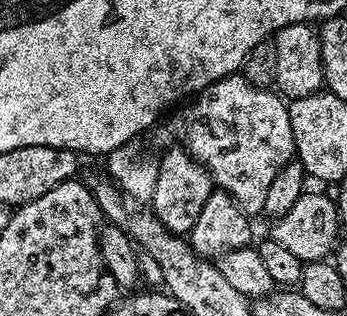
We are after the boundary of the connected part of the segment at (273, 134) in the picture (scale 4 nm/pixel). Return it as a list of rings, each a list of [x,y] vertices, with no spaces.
[[[243,74],[227,75],[212,83],[205,91],[199,92],[187,104],[188,108],[181,113],[173,125],[172,131],[177,135],[189,155],[208,171],[213,184],[244,210],[249,217],[258,216],[266,205],[266,193],[274,182],[274,177],[287,163],[293,162],[296,146],[290,133],[290,113],[288,103],[275,90],[253,87]]]

